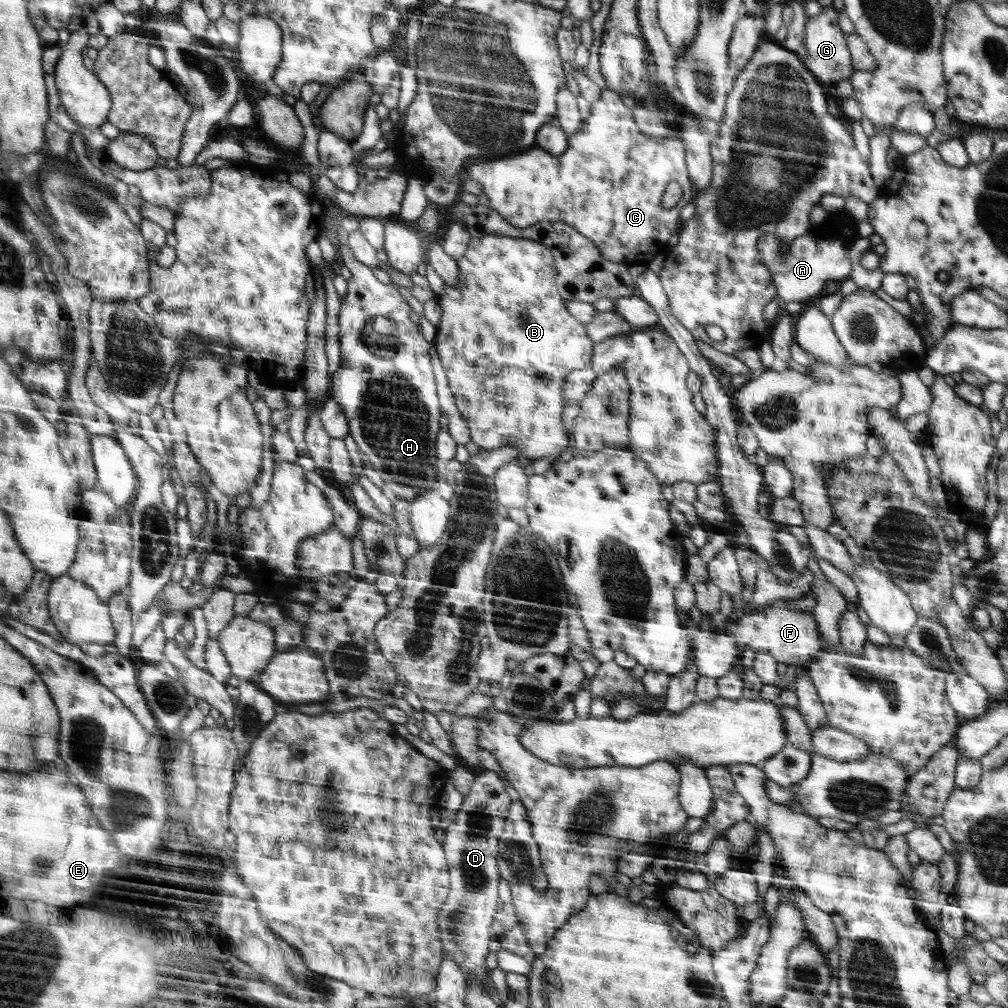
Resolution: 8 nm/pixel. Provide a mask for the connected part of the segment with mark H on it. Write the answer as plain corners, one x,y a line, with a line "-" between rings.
336,226
336,234
339,240
340,256
342,256
343,265
350,270
352,277
347,280
348,290
346,296
341,301
338,324
339,345
341,352
340,368
336,370
334,382
330,383
331,395
344,412
348,421
349,434
355,440
360,452
364,452
370,461
370,465
376,470
382,472
382,480
385,482
383,489
392,497
403,498
410,502
412,499
418,498
422,491
434,489
434,480
436,480
436,451
435,444
437,434
440,430
444,430
444,412
440,408
440,398
438,398
438,386
436,386
436,374
432,368
432,358
430,358
430,348
434,342
428,342
422,334
420,323
416,323
416,308
412,308
412,304
408,304
408,296
404,296
404,292
400,292
399,286
384,284
376,279
376,267
370,268
361,262
358,262
348,246
348,235
342,226

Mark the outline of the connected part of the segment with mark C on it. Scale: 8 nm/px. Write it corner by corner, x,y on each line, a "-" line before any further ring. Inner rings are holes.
603,90
594,102
590,116
583,127
567,135
568,150
560,156
552,156
542,148
522,152
518,156
502,157
500,160
476,161
467,168
470,178
482,185
482,190
490,199
489,205
515,228
530,228
538,223
561,221
571,225
584,236
589,237
609,261
626,264
648,265
657,254
665,249
670,236
678,228
680,210
694,198
692,183
688,180
684,164
684,146
676,134
664,140
652,140
644,136
638,126
634,126
632,112
618,100
618,94
-
669,182
678,182
683,194
676,206
663,209
660,200

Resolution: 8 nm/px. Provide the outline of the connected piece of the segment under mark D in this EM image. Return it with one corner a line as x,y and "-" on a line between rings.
487,770
475,777
454,821
444,823
448,826
444,832
444,848
448,848
450,894
438,916
443,952
456,961
463,974
483,976
485,981
490,979
484,968
484,958
488,954
490,924
494,922
501,877
498,865
499,840
512,802
498,773

